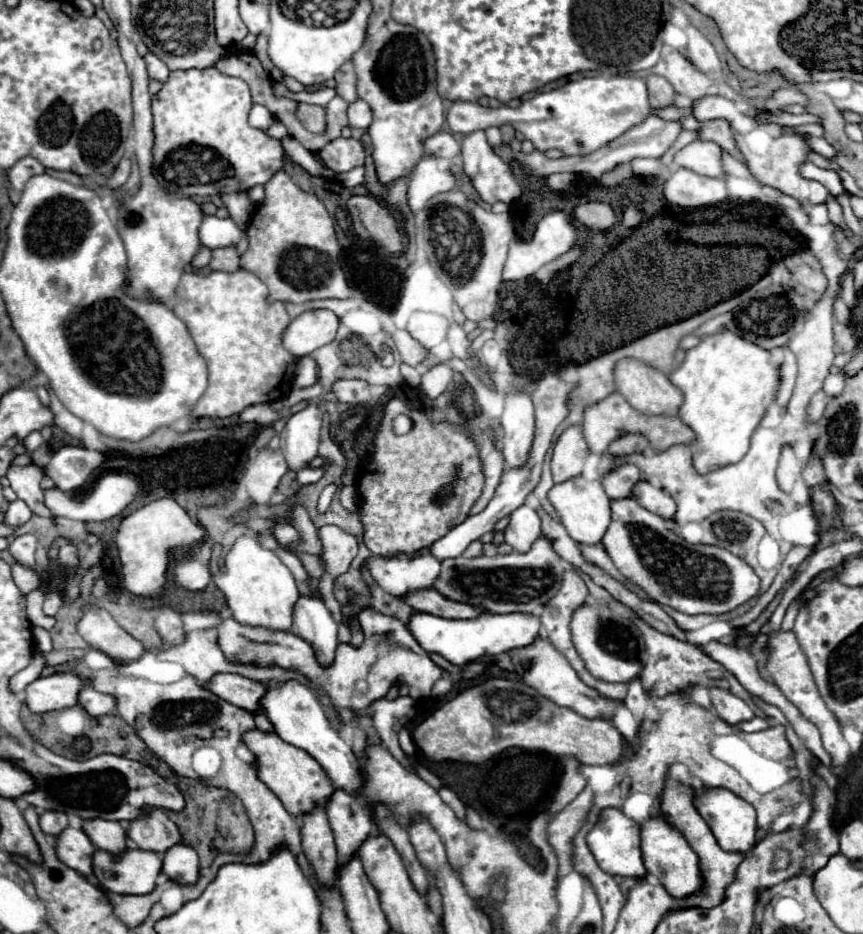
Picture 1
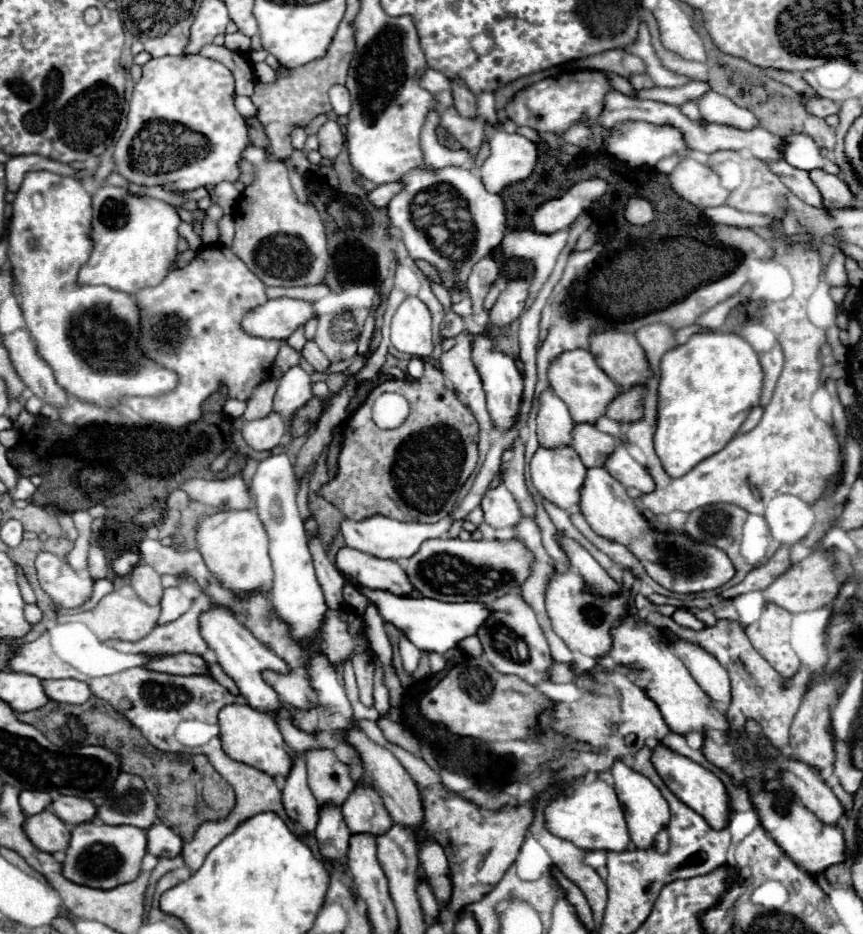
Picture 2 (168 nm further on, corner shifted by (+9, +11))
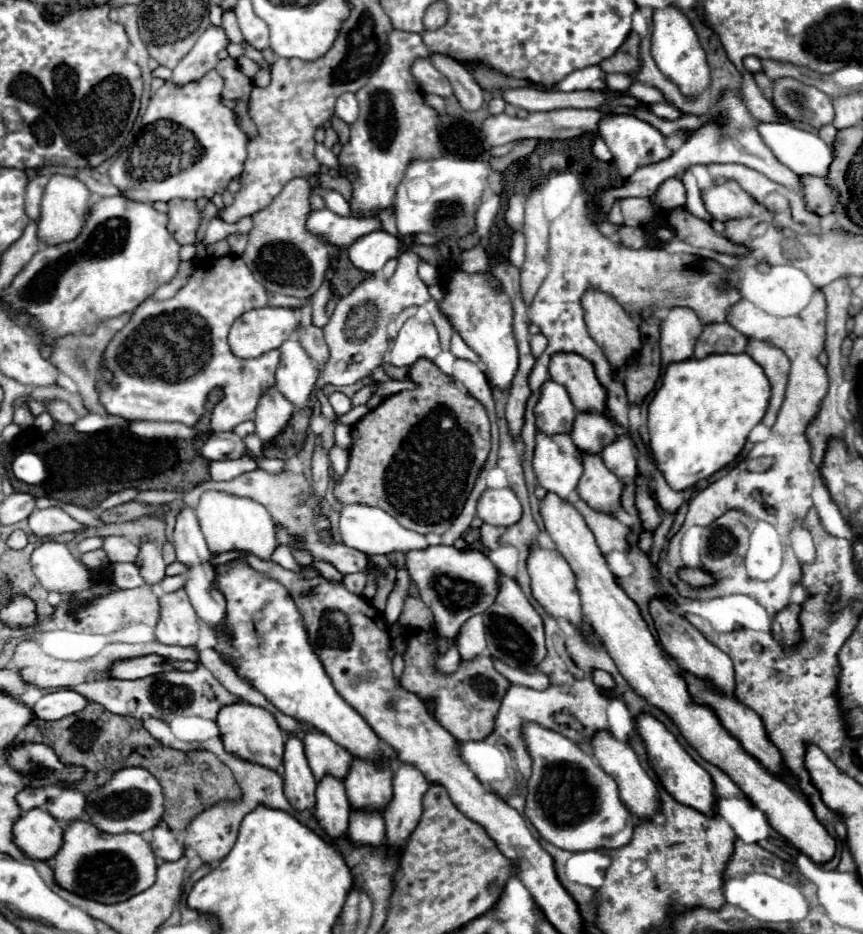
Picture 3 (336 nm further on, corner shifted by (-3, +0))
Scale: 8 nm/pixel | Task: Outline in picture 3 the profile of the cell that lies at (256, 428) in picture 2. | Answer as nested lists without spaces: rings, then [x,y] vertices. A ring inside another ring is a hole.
[[[276,386],[266,388],[266,392],[260,396],[254,418],[256,434],[262,438],[262,442],[274,440],[290,420],[292,412],[294,412],[292,402],[288,402]]]

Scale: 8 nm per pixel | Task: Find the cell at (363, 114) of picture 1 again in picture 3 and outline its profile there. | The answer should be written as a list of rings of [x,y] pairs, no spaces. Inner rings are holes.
[[[346,92],[342,94],[338,100],[336,100],[336,116],[342,118],[344,122],[354,122],[356,116],[358,116],[358,102],[356,102],[356,96],[352,92]]]

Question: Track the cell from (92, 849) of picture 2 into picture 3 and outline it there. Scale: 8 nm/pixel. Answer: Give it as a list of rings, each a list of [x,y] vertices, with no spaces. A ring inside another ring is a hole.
[[[84,820],[66,826],[62,846],[48,864],[52,866],[54,880],[60,888],[102,904],[124,902],[150,888],[156,880],[156,858],[142,834],[106,834]]]

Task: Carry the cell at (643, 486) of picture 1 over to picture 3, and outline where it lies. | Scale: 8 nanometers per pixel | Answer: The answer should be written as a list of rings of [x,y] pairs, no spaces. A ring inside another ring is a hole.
[[[622,434],[612,444],[604,446],[600,456],[606,468],[614,472],[620,480],[626,476],[636,478],[636,446],[632,444],[630,434]]]

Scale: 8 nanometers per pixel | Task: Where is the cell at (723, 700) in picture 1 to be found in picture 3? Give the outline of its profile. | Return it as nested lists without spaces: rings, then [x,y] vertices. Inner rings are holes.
[[[652,598],[648,602],[648,612],[654,620],[658,642],[680,668],[688,668],[688,672],[696,672],[696,676],[708,676],[708,682],[714,688],[720,688],[722,692],[728,694],[734,692],[734,668],[732,668],[732,660],[724,652],[712,646],[684,616],[676,614],[676,610],[670,610],[666,600]]]

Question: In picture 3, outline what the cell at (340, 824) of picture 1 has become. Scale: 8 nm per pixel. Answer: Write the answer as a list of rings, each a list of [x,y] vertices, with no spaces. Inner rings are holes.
[[[316,728],[306,730],[302,742],[304,742],[308,764],[316,776],[316,780],[320,780],[320,776],[324,776],[328,772],[332,772],[332,776],[340,776],[340,780],[344,780],[344,772],[348,772],[348,760],[352,760],[352,754],[346,748],[342,748],[330,736],[326,736],[324,732],[320,732]]]

